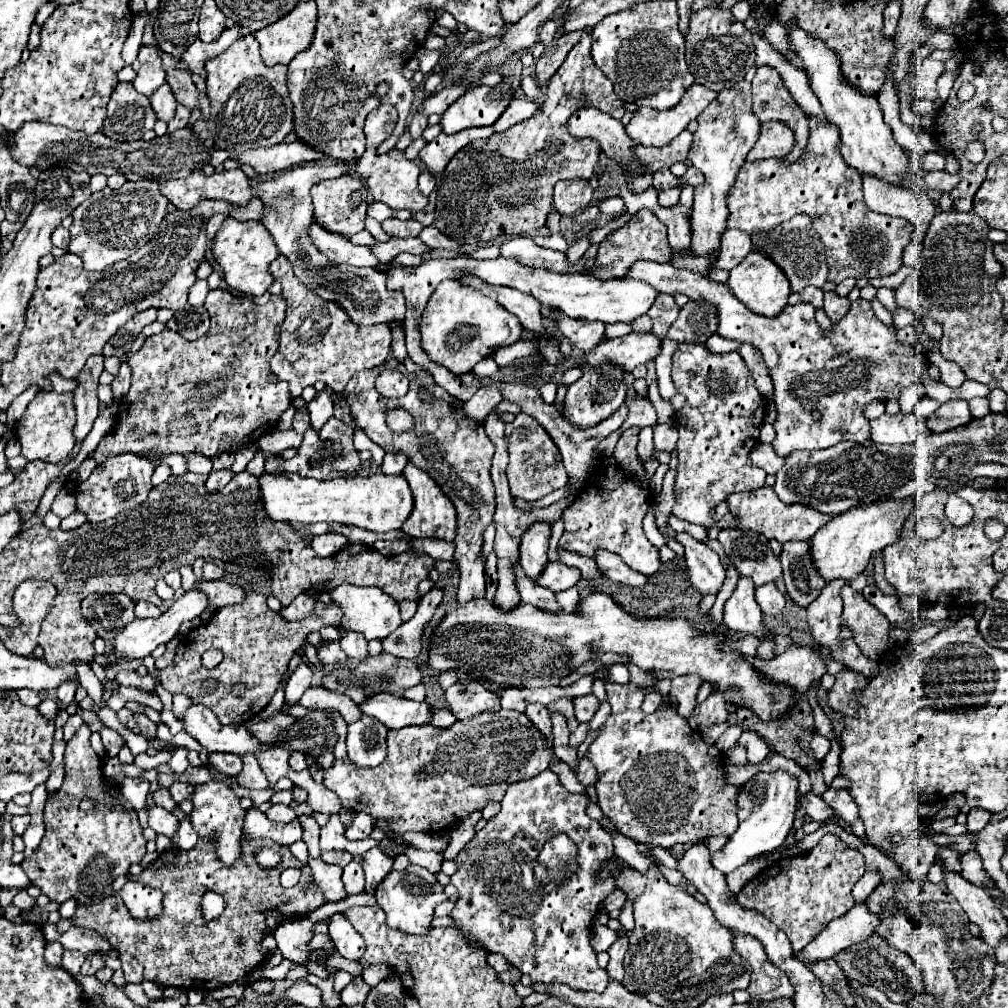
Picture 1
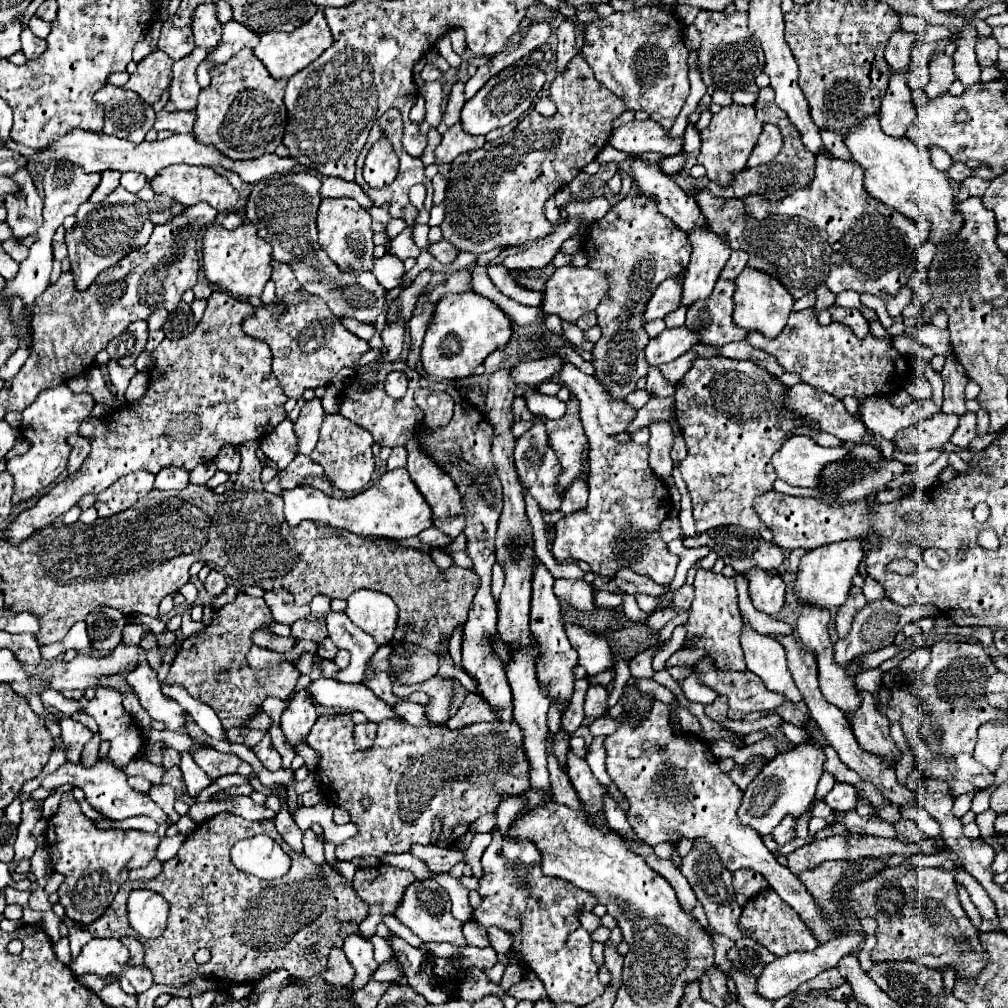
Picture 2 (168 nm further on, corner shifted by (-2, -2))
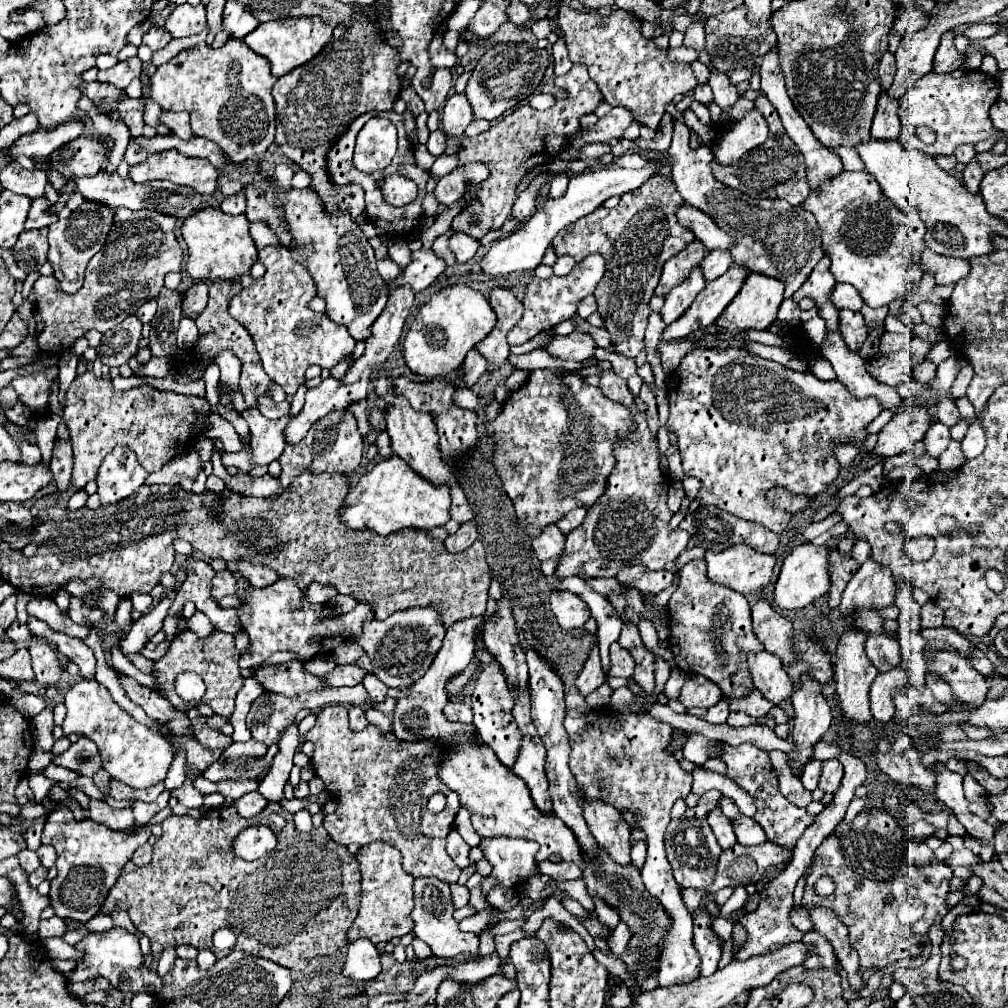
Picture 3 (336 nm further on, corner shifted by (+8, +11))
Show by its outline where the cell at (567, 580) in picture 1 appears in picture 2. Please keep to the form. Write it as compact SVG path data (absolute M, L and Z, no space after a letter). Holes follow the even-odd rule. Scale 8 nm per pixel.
M558 579L554 583L554 593L556 593L556 597L564 599L570 607L574 607L574 609L578 609L582 613L590 613L590 611L596 609L596 605L594 605L594 589L584 579L580 579L580 581Z

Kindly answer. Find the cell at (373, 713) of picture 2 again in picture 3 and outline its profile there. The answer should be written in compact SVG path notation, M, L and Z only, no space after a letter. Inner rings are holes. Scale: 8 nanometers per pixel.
M298 660L284 662L276 670L274 666L262 666L254 676L264 686L264 690L284 696L296 696L302 692L326 688L326 682L314 674L308 674Z

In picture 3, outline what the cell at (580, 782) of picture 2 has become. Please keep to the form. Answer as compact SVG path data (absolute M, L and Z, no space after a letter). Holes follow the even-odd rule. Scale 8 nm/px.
M578 790L582 800L582 812L590 832L594 834L596 842L616 860L618 864L630 862L630 826L624 824L618 810L612 804L604 804L602 800L588 802L584 792Z

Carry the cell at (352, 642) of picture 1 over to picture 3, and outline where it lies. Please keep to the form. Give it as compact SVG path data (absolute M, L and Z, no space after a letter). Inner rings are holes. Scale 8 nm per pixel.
M366 674L364 680L362 680L364 688L368 690L368 694L376 700L376 702L382 702L386 698L386 686L380 678L376 678L376 674Z

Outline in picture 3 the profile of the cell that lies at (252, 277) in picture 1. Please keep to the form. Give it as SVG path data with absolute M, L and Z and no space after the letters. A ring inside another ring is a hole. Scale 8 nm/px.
M204 208L188 216L182 224L182 238L188 244L186 270L194 280L236 280L250 272L250 266L258 260L256 244L250 236L250 222L244 214L230 216L218 208Z

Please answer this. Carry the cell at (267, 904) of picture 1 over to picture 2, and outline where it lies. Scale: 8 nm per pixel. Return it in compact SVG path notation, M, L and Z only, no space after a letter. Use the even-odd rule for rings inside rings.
M220 813L220 815L204 821L202 825L196 827L194 833L188 835L188 839L184 839L178 853L170 861L164 863L164 869L156 879L124 881L120 885L120 891L116 893L112 905L108 907L108 911L98 921L88 925L88 931L94 937L114 937L114 939L120 939L126 935L138 937L146 949L146 967L152 971L154 983L160 983L160 985L182 987L196 975L208 975L220 983L252 983L276 969L290 971L290 975L294 979L310 979L312 975L326 971L330 949L344 947L344 937L338 935L340 927L350 921L362 923L368 917L368 905L356 895L352 883L346 877L342 877L330 863L324 863L324 867L316 867L316 863L312 863L312 859L308 859L304 853L292 851L288 845L286 845L286 853L292 859L292 867L290 867L288 875L274 879L274 881L262 881L254 875L238 871L230 861L232 845L240 839L246 839L250 835L260 835L260 833L264 833L268 837L282 837L276 831L274 819L246 821L246 819L230 815L230 813ZM136 887L148 887L150 891L162 895L170 905L168 925L166 925L164 933L156 939L142 939L130 927L126 901L128 901L128 893L134 891ZM200 947L206 947L212 953L210 961L204 965L198 965L194 961L194 953Z

